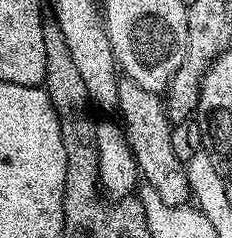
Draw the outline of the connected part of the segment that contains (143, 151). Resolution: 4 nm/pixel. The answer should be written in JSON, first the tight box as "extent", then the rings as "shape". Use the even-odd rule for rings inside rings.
{"extent":[116,77,191,206],"shape":[[[121,77],[117,81],[116,110],[121,111],[119,119],[123,124],[125,139],[133,150],[140,178],[155,189],[155,193],[159,193],[167,205],[186,206],[191,199],[189,182],[185,164],[179,161],[179,157],[175,157],[175,149],[171,149],[173,124],[165,112],[162,96],[151,89],[143,89],[143,85],[135,85],[135,81]]]}

